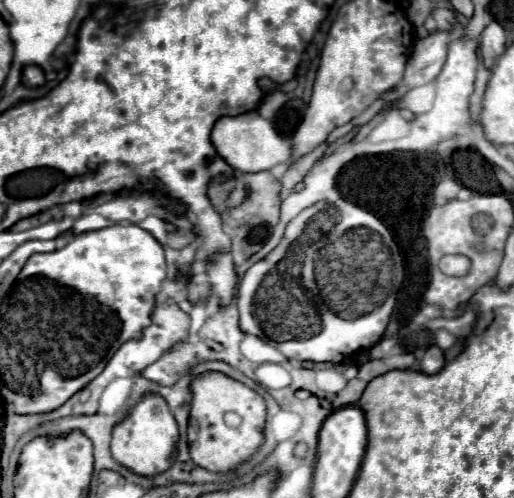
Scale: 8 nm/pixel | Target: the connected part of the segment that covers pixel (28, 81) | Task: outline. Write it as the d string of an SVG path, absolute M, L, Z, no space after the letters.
M26 66L22 72L22 84L26 88L38 88L44 84L44 72L38 66Z

